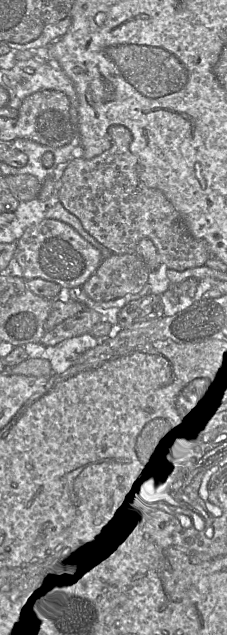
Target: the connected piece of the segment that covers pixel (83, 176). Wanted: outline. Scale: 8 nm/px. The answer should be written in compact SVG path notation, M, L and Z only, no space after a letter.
M113 125L109 128L108 134L112 141L110 149L92 159L74 158L68 163L61 180L60 203L112 254L134 254L138 242L147 238L153 242L161 262L169 269L183 271L205 265L210 257L207 242L195 238L190 233L180 213L160 190L149 188L141 181L138 175L138 159L129 149L132 141L130 130L122 125Z

